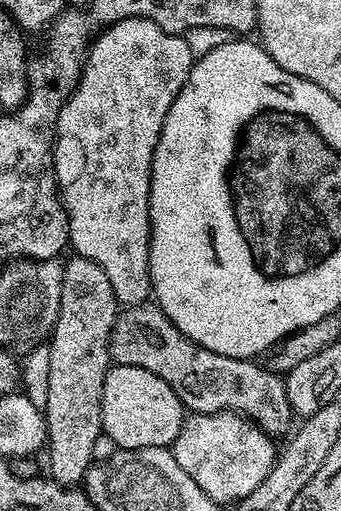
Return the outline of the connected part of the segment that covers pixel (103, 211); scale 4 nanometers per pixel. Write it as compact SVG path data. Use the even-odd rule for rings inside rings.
M128 18L121 20L119 24L111 24L109 28L99 31L96 39L91 43L90 51L86 53L86 64L82 67L82 78L74 87L74 92L66 100L66 105L60 110L58 115L58 127L64 133L67 132L72 139L78 140L82 147L82 173L70 184L70 189L65 189L64 203L66 205L66 217L68 218L68 230L70 231L69 247L77 255L84 258L92 258L104 274L108 274L108 282L112 282L112 294L116 294L119 305L129 306L131 304L145 304L151 299L150 291L150 238L152 235L152 221L150 218L150 179L154 171L152 170L152 158L156 150L156 142L160 138L160 130L164 126L164 118L176 102L184 82L188 82L188 74L194 66L196 57L188 48L188 43L182 34L176 32L166 32L156 22L145 20L144 18Z

